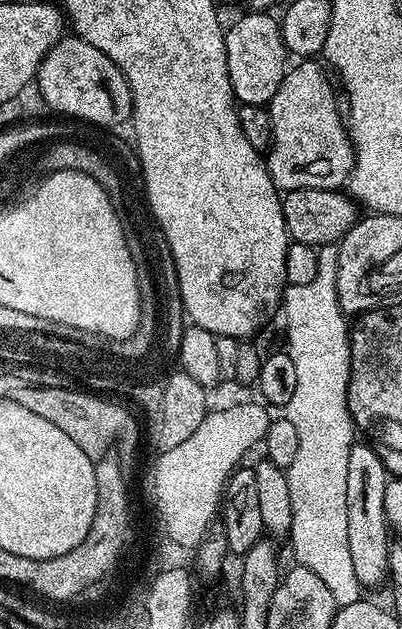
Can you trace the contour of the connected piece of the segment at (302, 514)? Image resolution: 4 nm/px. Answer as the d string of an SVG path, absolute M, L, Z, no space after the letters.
M324 244L318 249L319 257L317 258L317 278L313 278L313 282L309 282L309 286L293 286L287 284L283 289L283 298L281 301L281 316L287 319L287 344L285 350L293 358L293 366L297 370L297 386L293 389L293 398L289 398L289 402L285 405L285 418L289 422L293 422L293 427L297 430L297 455L293 457L293 462L285 471L289 478L289 499L293 502L293 526L289 543L295 551L295 556L300 565L309 570L313 570L313 574L317 574L317 578L321 578L321 582L325 582L327 587L333 594L336 605L342 606L352 604L361 599L361 585L357 582L357 574L353 571L353 554L349 554L349 522L347 521L347 511L345 510L345 478L349 471L349 450L357 443L357 429L355 423L351 420L351 415L347 409L347 387L349 386L349 370L351 369L351 333L349 331L349 320L345 315L339 299L337 298L337 258L339 250L335 244Z

